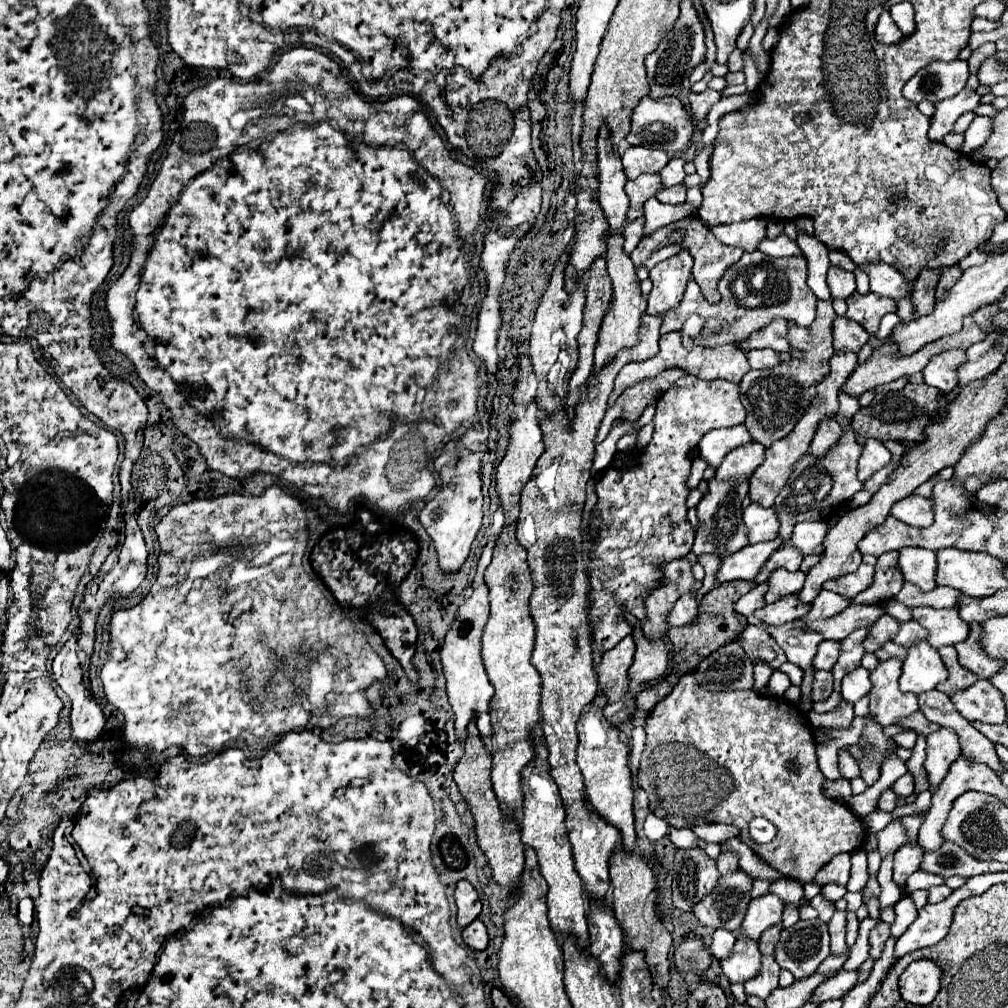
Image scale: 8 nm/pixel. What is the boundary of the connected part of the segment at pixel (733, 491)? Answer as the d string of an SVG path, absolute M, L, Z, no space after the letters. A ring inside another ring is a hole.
M712 477L708 481L708 493L702 497L702 501L696 507L698 519L700 519L700 529L696 531L696 541L692 547L692 553L702 555L702 553L718 553L726 557L726 553L736 553L746 541L746 529L742 521L742 501L748 495L748 481L716 481Z

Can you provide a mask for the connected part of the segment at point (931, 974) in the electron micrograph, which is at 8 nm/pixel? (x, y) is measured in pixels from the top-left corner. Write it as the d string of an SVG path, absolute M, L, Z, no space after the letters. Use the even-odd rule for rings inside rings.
M930 959L912 961L900 975L900 995L912 1005L928 1005L940 991L942 969Z

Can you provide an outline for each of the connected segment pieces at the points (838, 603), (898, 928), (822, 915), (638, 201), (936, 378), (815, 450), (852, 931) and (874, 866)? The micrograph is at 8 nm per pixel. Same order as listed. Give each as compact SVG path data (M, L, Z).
M822 591L816 601L812 603L810 611L806 613L806 617L802 619L804 623L810 623L810 621L816 621L816 619L828 619L828 617L834 617L836 613L840 613L842 609L846 609L850 605L850 601L838 593L832 593L832 591Z
M898 901L894 905L894 911L896 911L896 921L892 923L890 933L894 939L898 939L912 925L914 917L918 917L918 909L912 901Z
M816 895L816 897L810 901L810 905L818 911L818 919L820 919L820 921L824 921L824 923L830 921L830 917L832 917L832 913L834 913L834 905L832 905L832 903L824 901L822 895Z
M642 175L634 181L626 183L626 195L630 199L630 207L628 207L628 219L636 219L642 215L642 205L646 199L650 199L656 191L662 189L660 177L658 175Z
M948 349L946 353L934 355L928 365L922 369L924 383L930 387L940 389L942 393L950 393L952 389L958 387L958 377L956 377L956 367L966 361L966 351L964 349Z
M822 419L814 437L812 437L810 453L814 457L822 457L838 441L840 435L842 435L842 427L838 425L836 419Z
M848 911L848 923L846 923L846 945L852 947L858 937L858 919L852 911Z
M873 850L867 853L868 860L868 873L870 877L876 877L878 873L878 869L881 864L882 857L878 850Z

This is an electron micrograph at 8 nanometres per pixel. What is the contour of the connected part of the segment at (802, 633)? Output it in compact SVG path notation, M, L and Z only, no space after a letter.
M796 621L788 623L788 625L780 625L780 627L766 627L766 629L776 639L776 643L784 649L788 661L802 667L804 675L800 687L801 703L804 711L810 711L813 706L812 675L815 673L815 669L812 669L812 659L816 655L816 647L824 641L822 635L802 629Z

